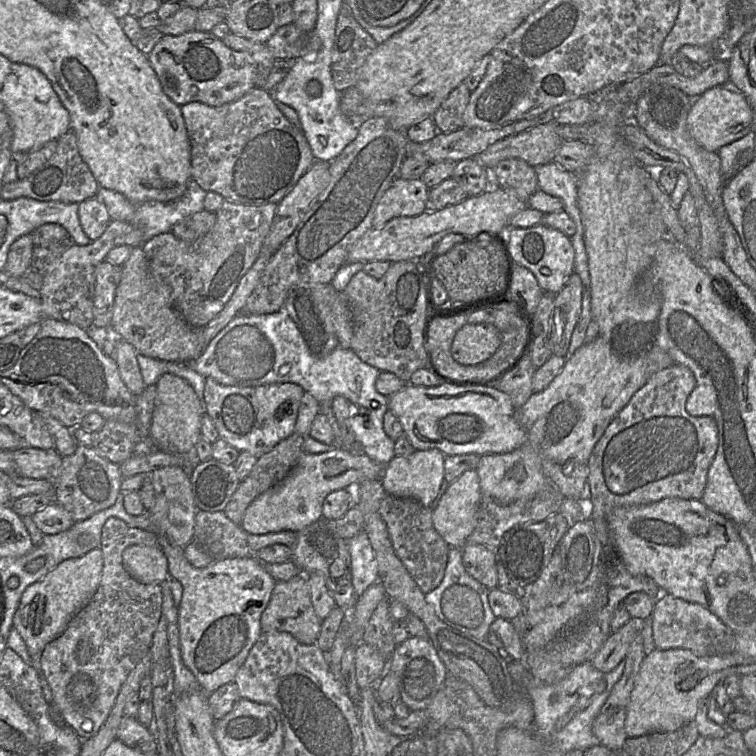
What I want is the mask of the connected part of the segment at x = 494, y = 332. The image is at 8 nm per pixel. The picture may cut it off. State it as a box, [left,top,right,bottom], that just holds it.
[451,324,501,365]

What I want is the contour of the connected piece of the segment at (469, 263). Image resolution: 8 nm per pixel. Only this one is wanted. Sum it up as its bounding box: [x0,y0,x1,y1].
[428,238,509,301]

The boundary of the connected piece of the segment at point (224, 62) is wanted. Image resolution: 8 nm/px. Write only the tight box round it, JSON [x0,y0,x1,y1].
[147,30,257,107]

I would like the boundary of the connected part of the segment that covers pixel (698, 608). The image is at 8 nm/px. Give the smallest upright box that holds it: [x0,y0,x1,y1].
[649,592,736,657]

